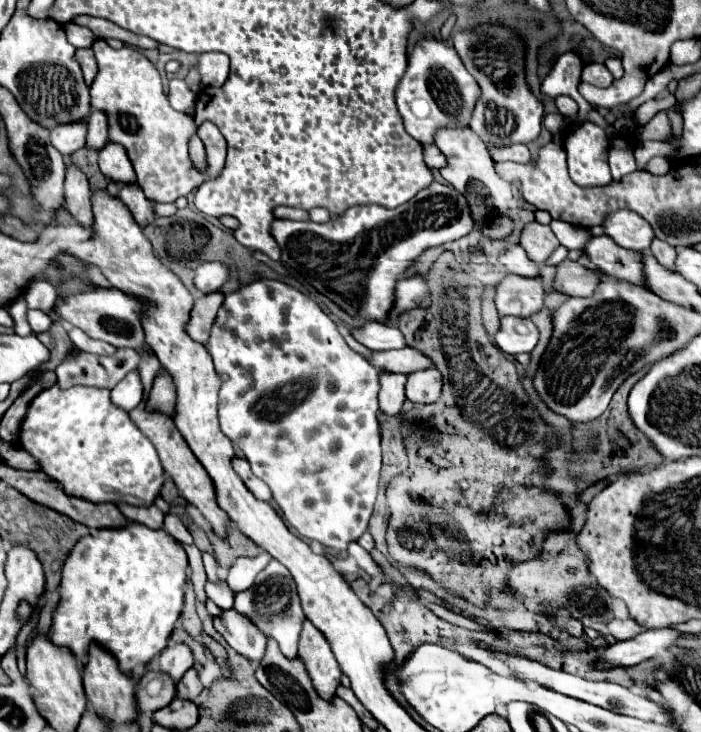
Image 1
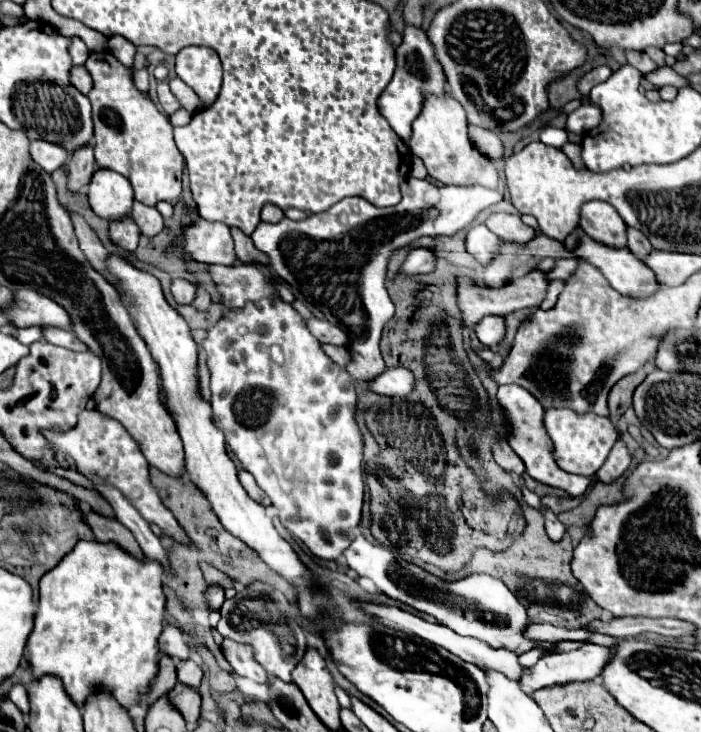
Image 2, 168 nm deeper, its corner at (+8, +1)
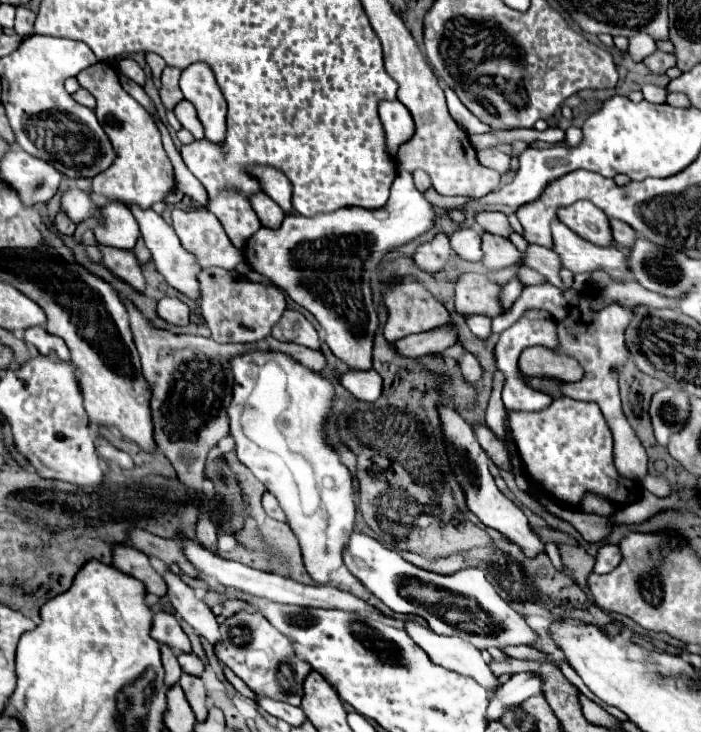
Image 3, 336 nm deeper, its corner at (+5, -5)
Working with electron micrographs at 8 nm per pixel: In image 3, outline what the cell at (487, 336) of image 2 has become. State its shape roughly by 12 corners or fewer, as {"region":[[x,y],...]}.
{"region":[[467,316],[467,326],[479,340],[489,340],[491,318]]}

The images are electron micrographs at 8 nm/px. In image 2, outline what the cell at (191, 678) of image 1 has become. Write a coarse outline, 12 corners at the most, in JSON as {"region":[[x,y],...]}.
{"region":[[180,660],[178,680],[200,686],[202,668],[192,660]]}

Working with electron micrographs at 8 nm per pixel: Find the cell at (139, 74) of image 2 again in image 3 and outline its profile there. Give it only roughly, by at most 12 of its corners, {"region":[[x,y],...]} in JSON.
{"region":[[152,118],[173,162],[177,188],[205,206],[207,192],[183,164],[161,118]]}

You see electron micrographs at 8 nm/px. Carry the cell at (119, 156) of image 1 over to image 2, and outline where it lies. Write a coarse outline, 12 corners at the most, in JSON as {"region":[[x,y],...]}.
{"region":[[96,170],[88,200],[96,216],[130,216],[134,194],[124,176]]}

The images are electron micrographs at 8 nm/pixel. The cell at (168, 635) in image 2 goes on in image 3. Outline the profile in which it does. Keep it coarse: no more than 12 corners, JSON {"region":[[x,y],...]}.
{"region":[[173,614],[153,616],[151,636],[173,652],[191,652]]}

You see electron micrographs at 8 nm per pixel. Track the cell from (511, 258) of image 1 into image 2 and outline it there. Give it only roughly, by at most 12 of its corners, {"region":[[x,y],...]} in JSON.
{"region":[[484,224],[466,234],[466,250],[480,262],[496,254],[500,238]]}

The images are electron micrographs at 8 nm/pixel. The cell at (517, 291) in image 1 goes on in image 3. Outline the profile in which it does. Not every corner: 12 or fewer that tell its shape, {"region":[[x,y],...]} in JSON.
{"region":[[483,234],[483,266],[499,272],[523,264],[511,240]]}

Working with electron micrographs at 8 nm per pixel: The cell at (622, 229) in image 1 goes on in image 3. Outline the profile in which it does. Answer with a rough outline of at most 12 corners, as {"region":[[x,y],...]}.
{"region":[[591,202],[559,208],[559,220],[581,238],[611,246],[609,218]]}

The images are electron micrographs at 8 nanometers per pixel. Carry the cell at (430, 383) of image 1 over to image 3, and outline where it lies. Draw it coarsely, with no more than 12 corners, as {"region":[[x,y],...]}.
{"region":[[349,370],[341,384],[359,400],[377,400],[383,380],[375,370]]}

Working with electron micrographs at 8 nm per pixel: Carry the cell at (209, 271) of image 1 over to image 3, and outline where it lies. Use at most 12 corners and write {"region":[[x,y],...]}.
{"region":[[161,298],[157,312],[171,324],[189,324],[189,306]]}

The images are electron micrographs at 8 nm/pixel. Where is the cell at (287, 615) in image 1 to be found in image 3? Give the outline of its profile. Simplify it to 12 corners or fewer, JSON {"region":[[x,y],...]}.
{"region":[[261,612],[219,626],[215,656],[253,692],[301,704],[311,672]]}

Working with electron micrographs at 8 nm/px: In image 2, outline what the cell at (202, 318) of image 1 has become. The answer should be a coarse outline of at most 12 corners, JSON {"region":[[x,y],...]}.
{"region":[[196,286],[192,302],[198,310],[210,308],[210,294],[204,286]]}

